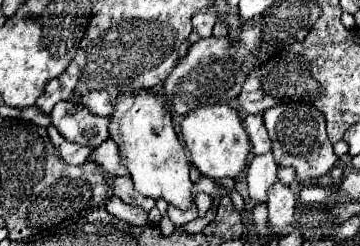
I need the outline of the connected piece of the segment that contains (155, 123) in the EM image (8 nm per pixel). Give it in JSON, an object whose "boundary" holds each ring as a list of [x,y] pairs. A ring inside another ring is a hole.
{"boundary":[[[137,92],[129,98],[119,98],[115,102],[115,114],[109,116],[109,138],[113,138],[119,146],[119,154],[123,164],[131,172],[131,180],[135,190],[153,200],[163,198],[167,204],[175,208],[189,210],[195,206],[193,202],[193,182],[189,178],[189,158],[179,142],[167,102],[159,92]]]}

